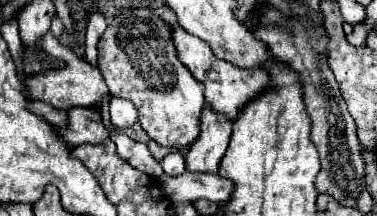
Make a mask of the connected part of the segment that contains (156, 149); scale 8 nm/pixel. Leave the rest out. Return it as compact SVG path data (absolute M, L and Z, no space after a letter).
M149 140L149 142L147 142L147 146L149 146L149 150L151 150L151 154L153 154L153 156L155 156L157 160L161 160L163 156L167 156L167 154L171 152L184 152L185 151L176 147L169 148L165 146L165 148L163 148L161 144L157 144L157 142L153 142L153 140Z

